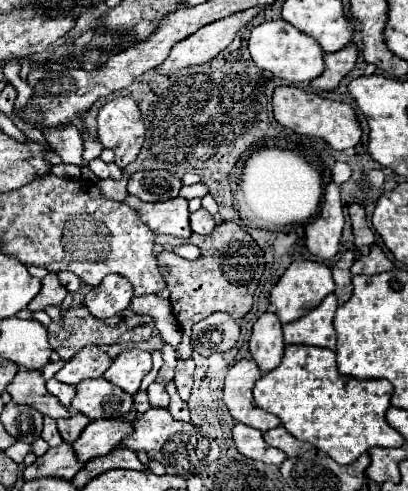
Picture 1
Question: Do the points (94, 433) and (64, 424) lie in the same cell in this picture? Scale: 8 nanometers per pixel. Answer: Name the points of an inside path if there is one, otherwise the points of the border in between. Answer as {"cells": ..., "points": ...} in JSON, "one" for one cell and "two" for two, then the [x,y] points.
{"cells":"two","points":[[72,445],[76,443],[76,441],[79,439],[79,436],[81,436],[81,434],[83,433],[83,430],[85,430],[85,428],[92,421]]}

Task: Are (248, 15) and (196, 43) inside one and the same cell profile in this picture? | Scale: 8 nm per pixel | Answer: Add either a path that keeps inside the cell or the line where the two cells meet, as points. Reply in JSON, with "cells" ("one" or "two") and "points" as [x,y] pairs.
{"cells":"one","points":[[198,45]]}

